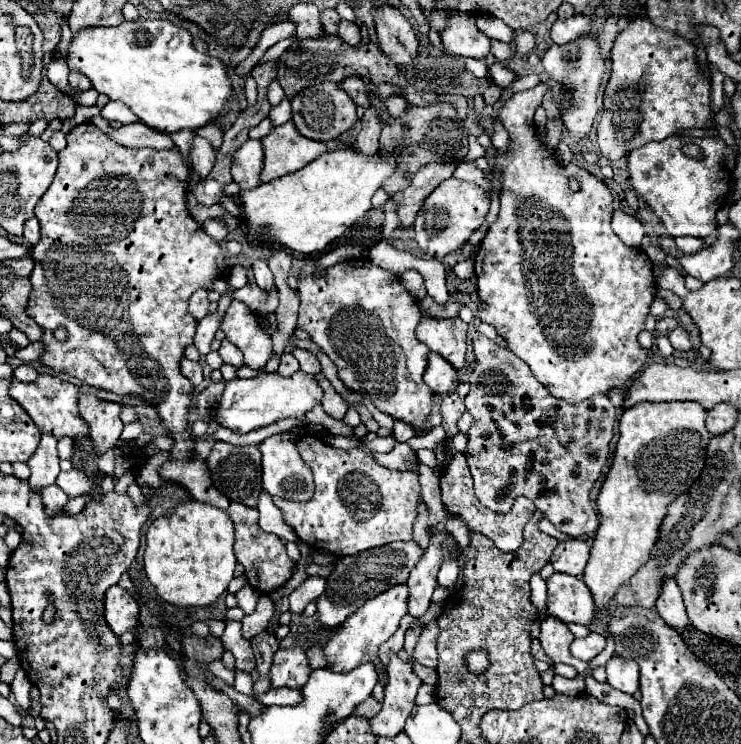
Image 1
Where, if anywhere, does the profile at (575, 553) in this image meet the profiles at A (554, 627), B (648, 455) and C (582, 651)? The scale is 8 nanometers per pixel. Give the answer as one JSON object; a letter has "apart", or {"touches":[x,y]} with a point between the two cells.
{"A":"apart","B":{"touches":[587,562]},"C":"apart"}

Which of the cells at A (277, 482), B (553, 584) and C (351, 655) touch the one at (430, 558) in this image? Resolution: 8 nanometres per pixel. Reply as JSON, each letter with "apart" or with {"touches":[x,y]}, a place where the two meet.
{"A":"apart","B":"apart","C":{"touches":[408,597]}}

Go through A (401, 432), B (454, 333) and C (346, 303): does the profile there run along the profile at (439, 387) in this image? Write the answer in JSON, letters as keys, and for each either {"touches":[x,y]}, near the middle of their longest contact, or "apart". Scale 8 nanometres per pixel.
{"A":"apart","B":{"touches":[443,358]},"C":{"touches":[423,379]}}

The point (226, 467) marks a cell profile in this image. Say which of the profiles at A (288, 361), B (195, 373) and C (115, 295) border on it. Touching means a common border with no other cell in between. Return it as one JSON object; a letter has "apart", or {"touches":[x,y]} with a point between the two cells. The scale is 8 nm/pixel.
{"A":"apart","B":"apart","C":{"touches":[224,494]}}

